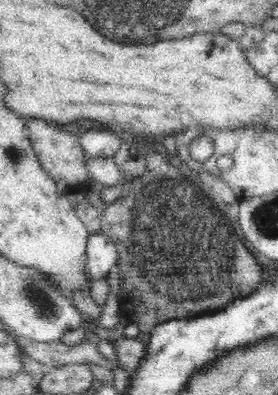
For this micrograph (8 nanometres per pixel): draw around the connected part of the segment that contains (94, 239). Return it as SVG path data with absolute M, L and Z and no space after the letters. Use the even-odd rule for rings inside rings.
M100 231L88 236L85 265L91 281L106 278L108 271L116 265L117 259L117 246L106 234Z

